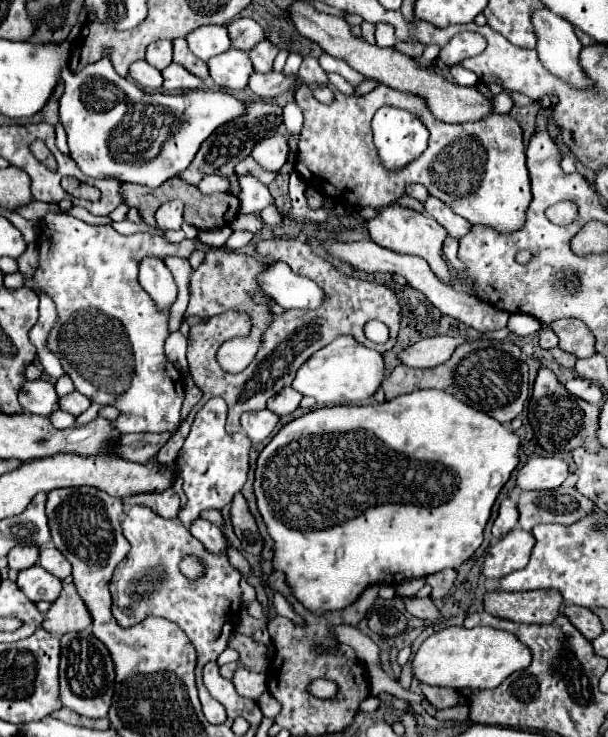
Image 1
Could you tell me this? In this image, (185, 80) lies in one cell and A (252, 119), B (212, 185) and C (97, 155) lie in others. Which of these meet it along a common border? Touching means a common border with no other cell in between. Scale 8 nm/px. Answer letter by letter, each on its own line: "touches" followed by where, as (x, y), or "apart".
A: apart
B: apart
C: touches (182, 90)

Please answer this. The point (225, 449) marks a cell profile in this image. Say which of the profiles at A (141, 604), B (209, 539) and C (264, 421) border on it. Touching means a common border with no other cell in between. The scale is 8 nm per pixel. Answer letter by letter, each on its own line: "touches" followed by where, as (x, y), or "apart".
A: touches (182, 524)
B: touches (193, 521)
C: touches (247, 436)

